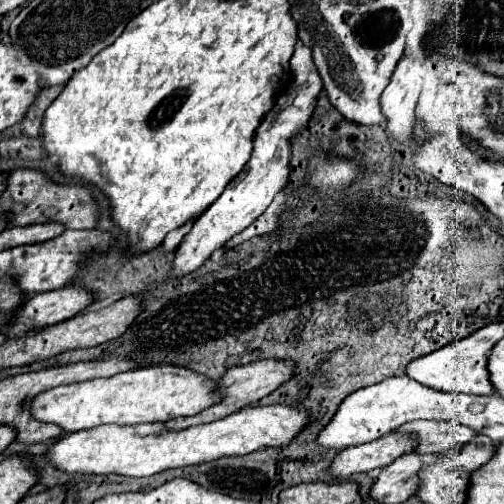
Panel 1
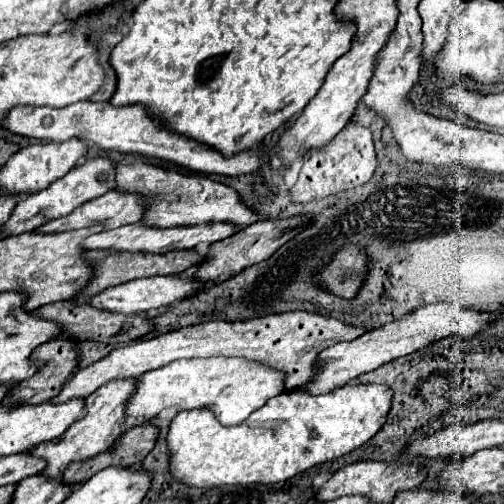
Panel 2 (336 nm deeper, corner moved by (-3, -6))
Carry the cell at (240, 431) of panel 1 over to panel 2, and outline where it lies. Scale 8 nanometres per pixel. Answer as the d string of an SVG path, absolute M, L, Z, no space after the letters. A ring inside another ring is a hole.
M358 384L358 386L342 386L328 394L308 394L306 390L288 390L280 396L268 400L266 406L248 416L246 422L238 426L222 426L214 420L214 414L208 408L196 408L190 412L180 412L168 432L168 448L170 448L170 466L172 474L188 484L188 486L224 486L224 484L276 484L294 478L296 474L322 464L334 458L344 456L346 452L368 442L380 428L386 424L386 416L392 404L392 392L384 384Z

